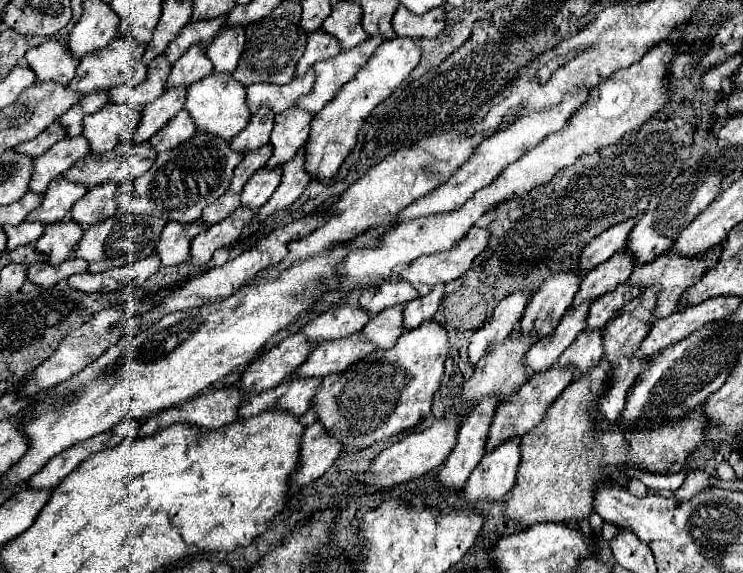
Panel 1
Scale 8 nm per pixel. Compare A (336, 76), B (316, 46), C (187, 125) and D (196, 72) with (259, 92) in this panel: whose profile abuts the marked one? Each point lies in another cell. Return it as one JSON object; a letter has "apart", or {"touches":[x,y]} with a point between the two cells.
{"A":{"touches":[312,87]},"B":{"touches":[304,73]},"C":"apart","D":"apart"}

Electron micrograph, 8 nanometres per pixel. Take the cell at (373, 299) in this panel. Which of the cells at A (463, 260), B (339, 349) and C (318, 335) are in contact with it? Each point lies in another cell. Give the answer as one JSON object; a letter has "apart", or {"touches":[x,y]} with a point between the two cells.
{"A":{"touches":[411,285]},"B":"apart","C":{"touches":[364,310]}}

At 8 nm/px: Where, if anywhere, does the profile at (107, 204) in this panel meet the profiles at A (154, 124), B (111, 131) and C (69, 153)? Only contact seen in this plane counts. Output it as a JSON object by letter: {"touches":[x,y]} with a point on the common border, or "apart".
{"A":"apart","B":"apart","C":"apart"}

